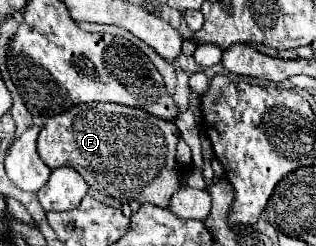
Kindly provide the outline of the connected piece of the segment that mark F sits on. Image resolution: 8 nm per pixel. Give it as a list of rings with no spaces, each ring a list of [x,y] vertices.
[[[87,103],[71,107],[69,111],[51,117],[45,127],[39,133],[37,139],[37,153],[43,159],[45,165],[51,169],[55,167],[73,167],[89,187],[97,189],[103,195],[115,197],[117,201],[137,201],[137,203],[153,203],[157,207],[169,207],[171,195],[181,187],[177,179],[177,139],[179,129],[175,123],[157,119],[155,115],[149,115],[135,107],[125,105],[113,105],[113,103]]]

